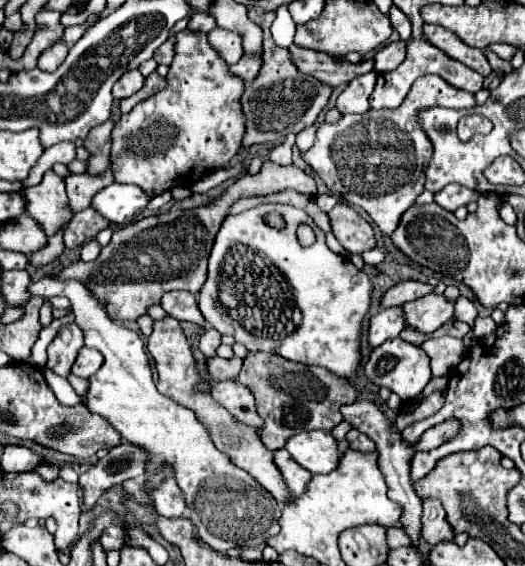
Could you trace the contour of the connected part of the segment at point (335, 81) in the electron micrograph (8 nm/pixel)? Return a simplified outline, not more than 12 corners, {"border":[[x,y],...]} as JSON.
{"border":[[292,44],[294,66],[332,90],[370,72],[372,58],[340,56]]}

